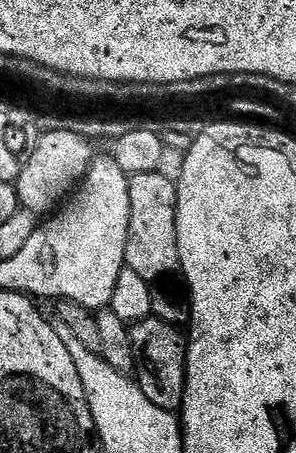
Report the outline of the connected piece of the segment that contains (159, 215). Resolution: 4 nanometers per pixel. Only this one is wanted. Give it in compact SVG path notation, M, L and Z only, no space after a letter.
M144 173L129 179L131 219L127 231L125 268L143 275L150 283L176 274L181 267L177 238L177 183L158 173Z

